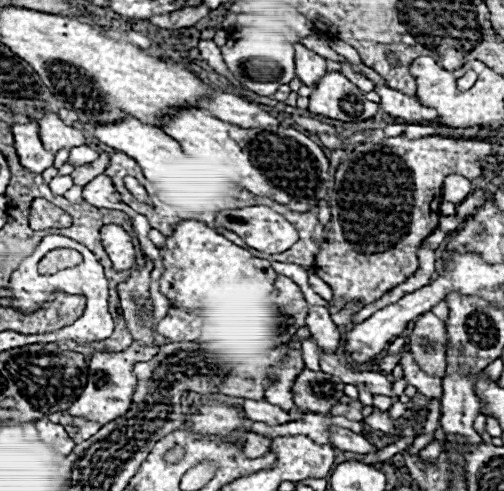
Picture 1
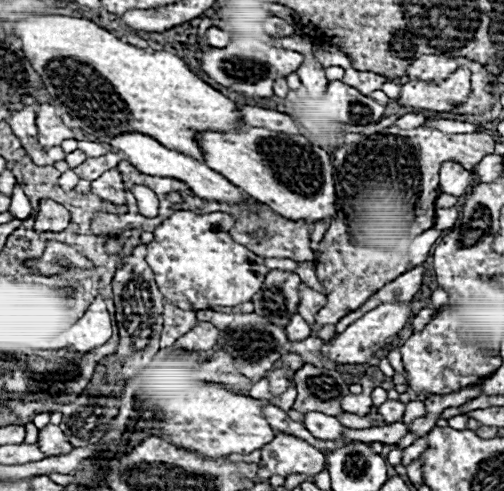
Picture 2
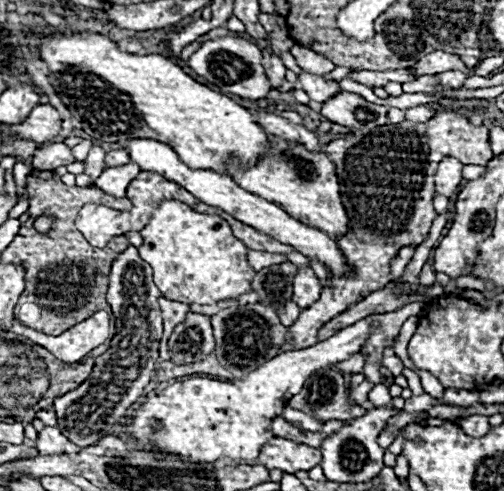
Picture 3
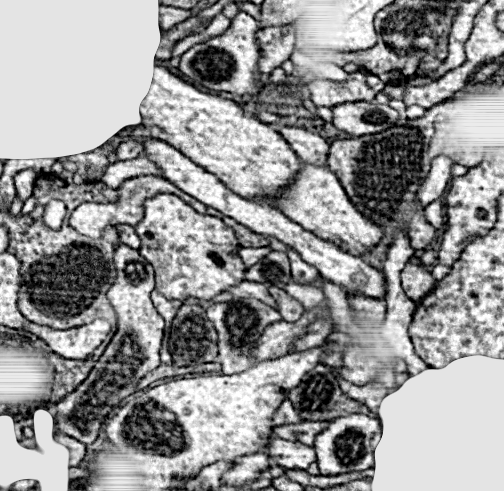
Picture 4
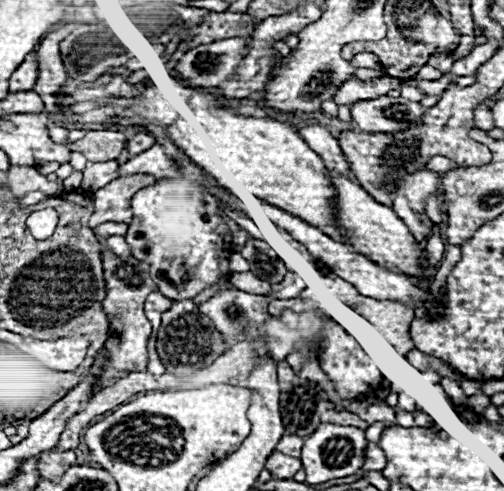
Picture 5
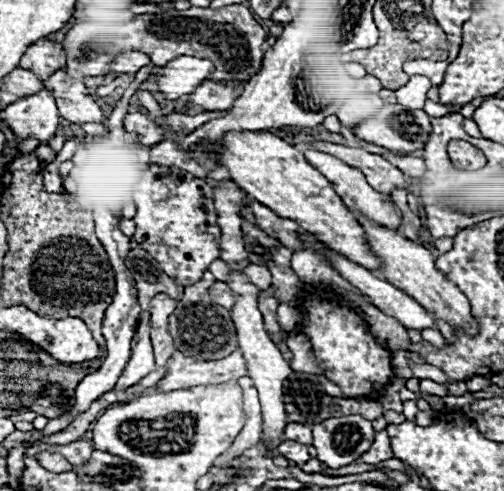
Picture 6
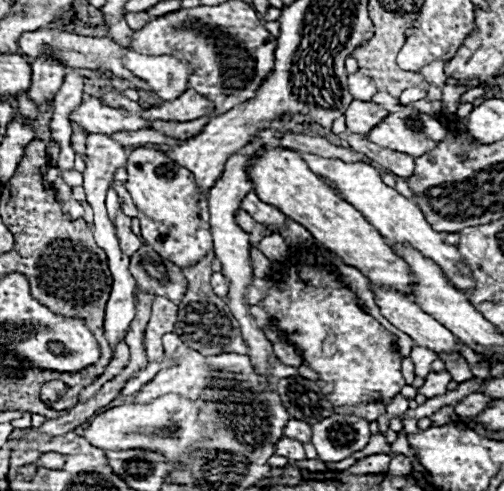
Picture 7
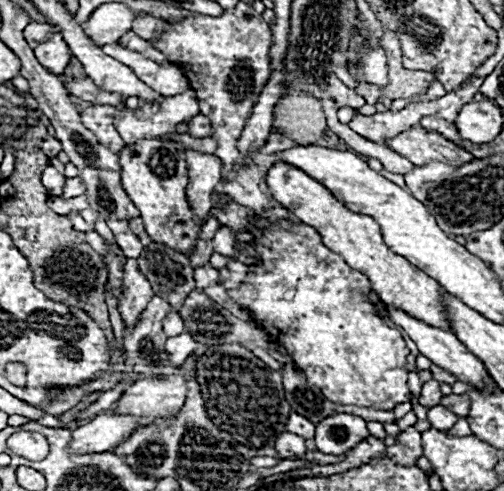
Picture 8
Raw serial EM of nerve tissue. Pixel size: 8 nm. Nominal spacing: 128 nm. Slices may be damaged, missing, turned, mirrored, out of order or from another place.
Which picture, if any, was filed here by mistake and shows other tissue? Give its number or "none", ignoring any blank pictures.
none

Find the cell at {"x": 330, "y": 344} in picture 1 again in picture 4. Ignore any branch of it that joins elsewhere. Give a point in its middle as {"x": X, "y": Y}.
{"x": 301, "y": 271}

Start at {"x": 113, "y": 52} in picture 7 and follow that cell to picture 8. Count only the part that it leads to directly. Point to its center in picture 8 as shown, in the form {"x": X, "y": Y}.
{"x": 36, "y": 33}

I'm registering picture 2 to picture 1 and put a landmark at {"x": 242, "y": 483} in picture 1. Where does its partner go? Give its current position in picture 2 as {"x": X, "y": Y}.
{"x": 242, "y": 483}

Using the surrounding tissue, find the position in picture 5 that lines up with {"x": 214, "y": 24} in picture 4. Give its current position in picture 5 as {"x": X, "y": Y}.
{"x": 222, "y": 17}

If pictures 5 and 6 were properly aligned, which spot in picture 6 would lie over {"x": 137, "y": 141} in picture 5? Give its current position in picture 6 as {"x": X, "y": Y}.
{"x": 139, "y": 139}

